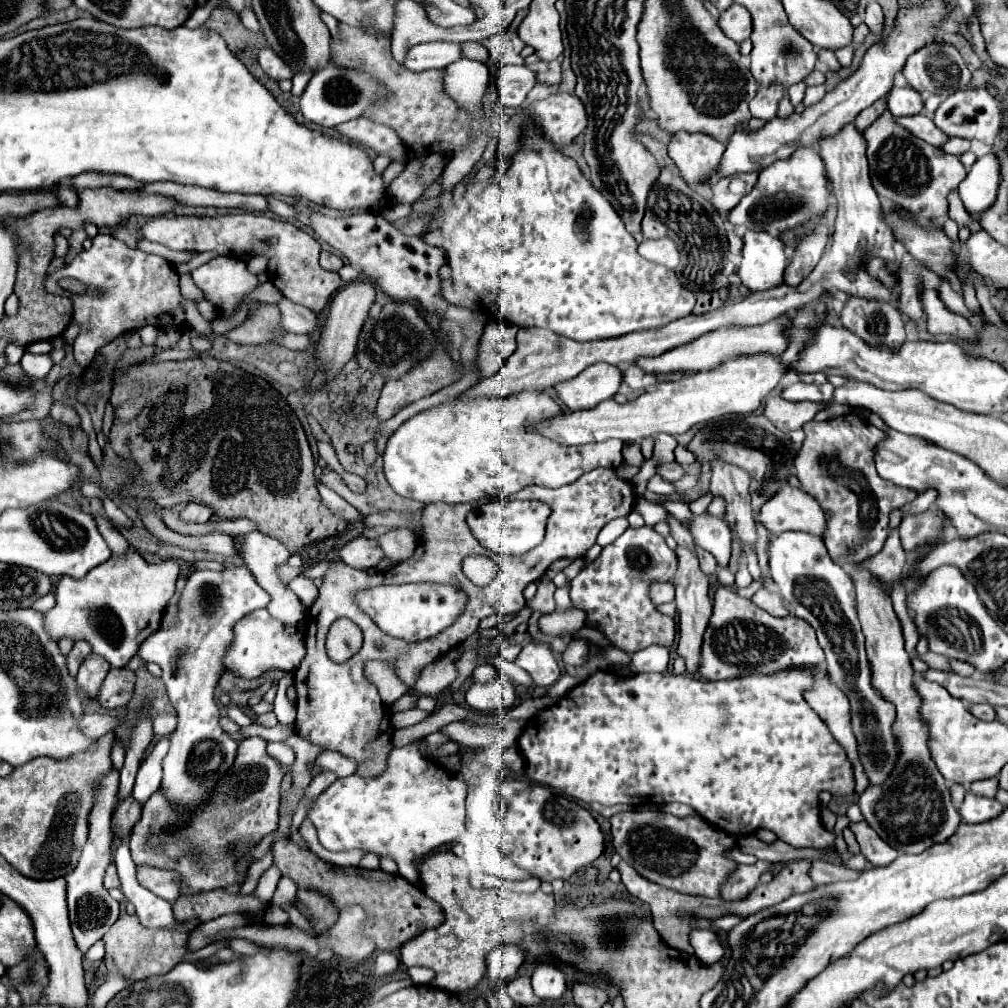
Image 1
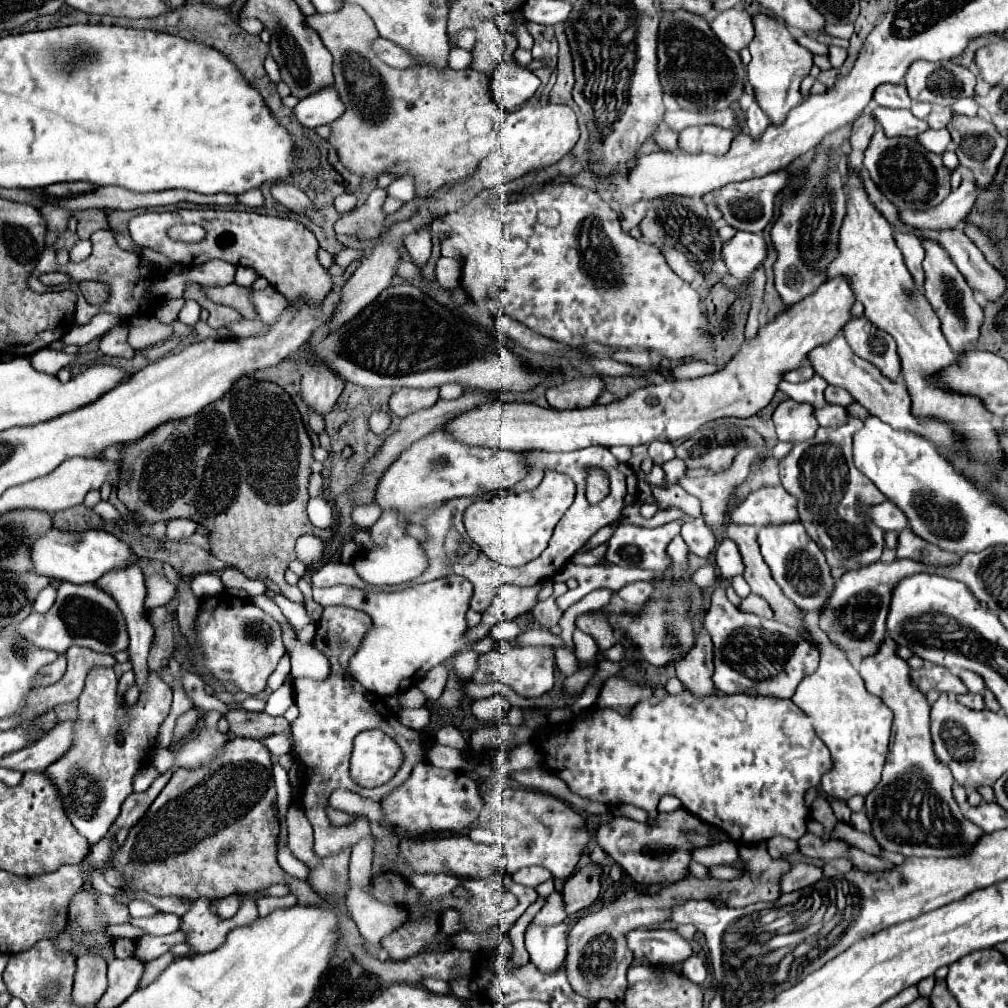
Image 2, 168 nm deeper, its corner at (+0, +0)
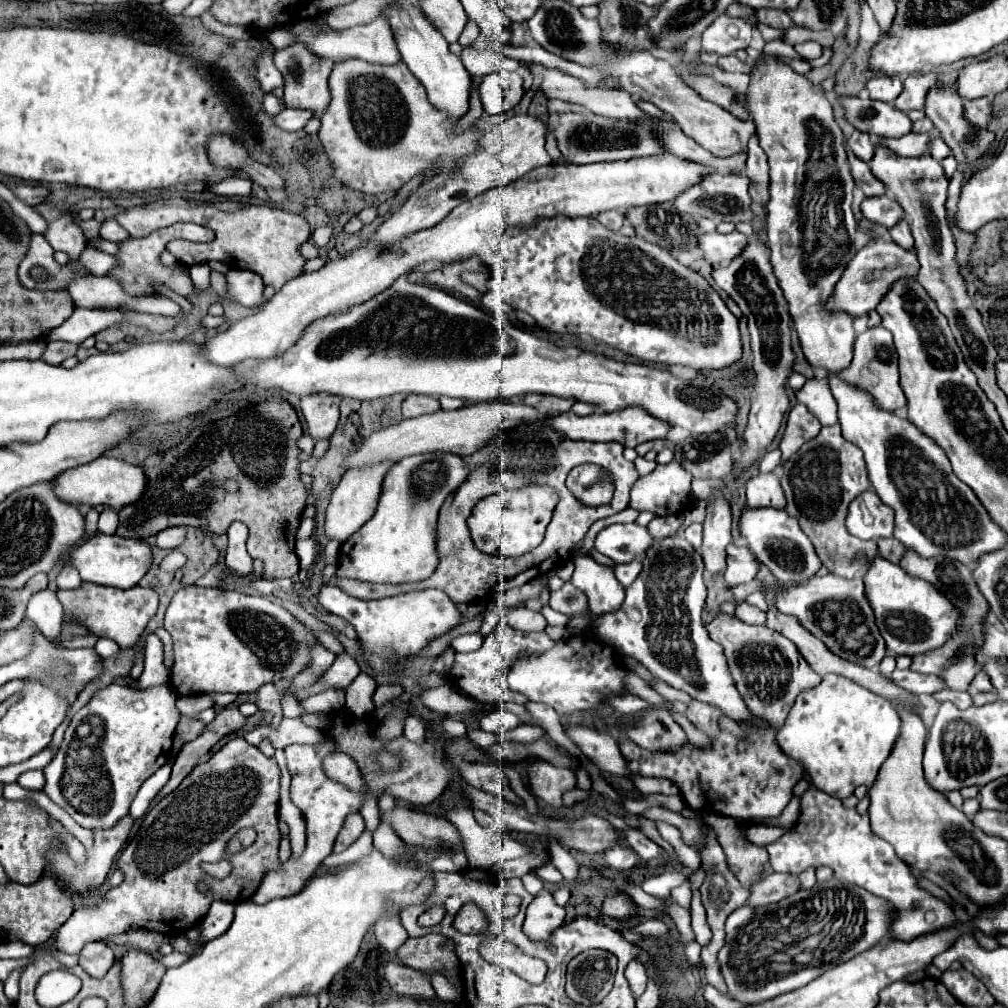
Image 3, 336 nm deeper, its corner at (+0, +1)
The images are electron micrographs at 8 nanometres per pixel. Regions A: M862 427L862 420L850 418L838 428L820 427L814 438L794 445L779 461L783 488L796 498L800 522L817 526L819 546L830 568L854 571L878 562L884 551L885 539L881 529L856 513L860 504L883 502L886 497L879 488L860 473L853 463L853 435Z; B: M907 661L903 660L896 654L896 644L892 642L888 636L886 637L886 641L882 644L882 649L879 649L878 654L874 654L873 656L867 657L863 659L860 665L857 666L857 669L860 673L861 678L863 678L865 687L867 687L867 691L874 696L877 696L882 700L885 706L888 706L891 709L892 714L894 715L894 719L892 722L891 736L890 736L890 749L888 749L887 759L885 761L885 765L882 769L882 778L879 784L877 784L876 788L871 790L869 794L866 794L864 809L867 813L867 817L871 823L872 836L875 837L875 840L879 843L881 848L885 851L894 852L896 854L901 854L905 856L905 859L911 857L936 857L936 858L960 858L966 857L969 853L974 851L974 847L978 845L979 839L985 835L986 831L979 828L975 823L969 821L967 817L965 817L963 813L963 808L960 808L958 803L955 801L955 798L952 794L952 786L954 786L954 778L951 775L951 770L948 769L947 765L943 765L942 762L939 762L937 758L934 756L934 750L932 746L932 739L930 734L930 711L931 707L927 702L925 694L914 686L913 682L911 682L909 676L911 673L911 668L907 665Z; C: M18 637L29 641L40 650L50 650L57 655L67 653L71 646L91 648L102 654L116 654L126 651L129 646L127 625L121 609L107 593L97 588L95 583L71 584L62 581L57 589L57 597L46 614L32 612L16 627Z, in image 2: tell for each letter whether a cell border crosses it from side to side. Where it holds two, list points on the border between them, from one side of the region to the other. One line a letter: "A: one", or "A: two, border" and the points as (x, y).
A: one
B: one
C: one

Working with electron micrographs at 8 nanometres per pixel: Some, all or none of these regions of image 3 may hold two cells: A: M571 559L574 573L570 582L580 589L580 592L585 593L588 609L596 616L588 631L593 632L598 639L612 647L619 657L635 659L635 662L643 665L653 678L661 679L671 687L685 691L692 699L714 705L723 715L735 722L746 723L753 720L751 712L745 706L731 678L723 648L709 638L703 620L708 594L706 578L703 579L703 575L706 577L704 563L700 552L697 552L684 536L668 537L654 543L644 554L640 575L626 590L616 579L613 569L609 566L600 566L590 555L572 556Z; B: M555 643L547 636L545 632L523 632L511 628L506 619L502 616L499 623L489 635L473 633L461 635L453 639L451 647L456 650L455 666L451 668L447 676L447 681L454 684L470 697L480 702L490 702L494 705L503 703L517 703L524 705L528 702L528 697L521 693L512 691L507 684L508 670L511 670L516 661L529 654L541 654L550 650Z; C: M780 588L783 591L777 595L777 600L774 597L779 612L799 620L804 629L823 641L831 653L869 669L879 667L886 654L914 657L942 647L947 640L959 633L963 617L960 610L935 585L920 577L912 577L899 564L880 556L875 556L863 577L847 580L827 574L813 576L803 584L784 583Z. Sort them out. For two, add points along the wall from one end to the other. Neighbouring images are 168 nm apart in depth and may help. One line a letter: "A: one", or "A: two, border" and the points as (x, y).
A: two, border (625, 590), (622, 602), (617, 608), (596, 616)
B: two, border (484, 636), (481, 645), (477, 649), (456, 652)
C: two, border (863, 577), (866, 598), (874, 613), (876, 626), (885, 643), (886, 653)

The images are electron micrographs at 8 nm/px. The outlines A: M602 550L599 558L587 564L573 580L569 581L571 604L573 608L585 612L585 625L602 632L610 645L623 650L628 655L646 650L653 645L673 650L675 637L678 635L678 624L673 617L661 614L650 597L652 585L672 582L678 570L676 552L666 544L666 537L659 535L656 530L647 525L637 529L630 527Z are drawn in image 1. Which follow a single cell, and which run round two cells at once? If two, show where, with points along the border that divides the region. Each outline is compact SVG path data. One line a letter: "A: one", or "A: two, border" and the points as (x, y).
A: one

